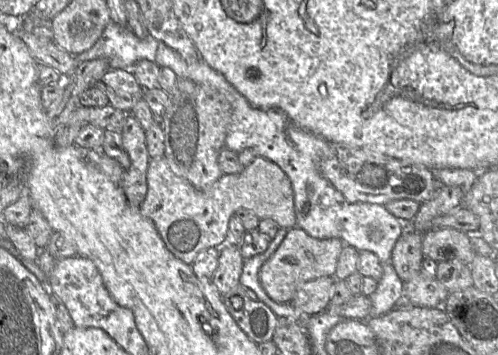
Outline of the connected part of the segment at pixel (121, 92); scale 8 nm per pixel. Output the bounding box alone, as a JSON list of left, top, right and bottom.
[95,69,143,114]

